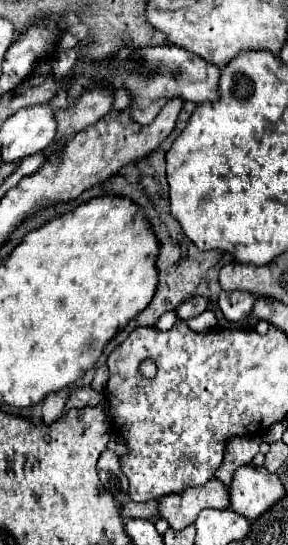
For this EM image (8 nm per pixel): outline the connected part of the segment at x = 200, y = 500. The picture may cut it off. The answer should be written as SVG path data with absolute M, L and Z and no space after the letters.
M210 479L202 487L188 487L182 493L166 495L160 503L160 517L168 521L172 529L184 529L192 525L198 513L206 507L212 509L228 509L230 507L230 493L228 487L218 481Z

